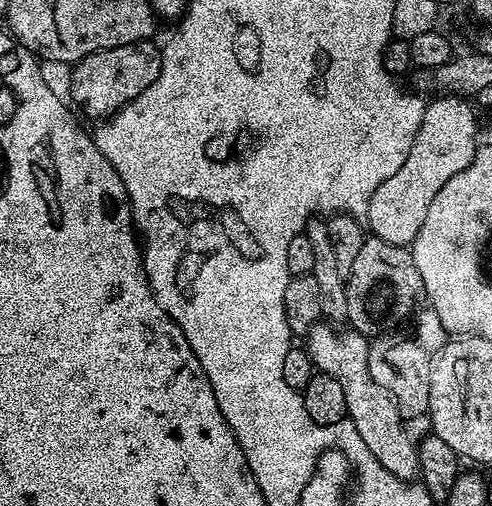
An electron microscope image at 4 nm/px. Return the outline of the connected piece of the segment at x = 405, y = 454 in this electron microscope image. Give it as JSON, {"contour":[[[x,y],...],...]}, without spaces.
{"contour":[[[319,322],[307,333],[307,351],[313,359],[314,369],[339,382],[339,387],[347,397],[347,418],[355,426],[355,430],[359,430],[359,438],[367,442],[367,450],[371,450],[371,454],[375,454],[379,463],[387,470],[391,470],[395,478],[416,481],[419,476],[417,444],[409,437],[409,432],[405,429],[406,421],[391,394],[387,394],[387,390],[383,390],[383,386],[379,386],[375,378],[371,378],[370,341],[352,330],[345,330],[340,336],[333,328],[336,327]]]}

